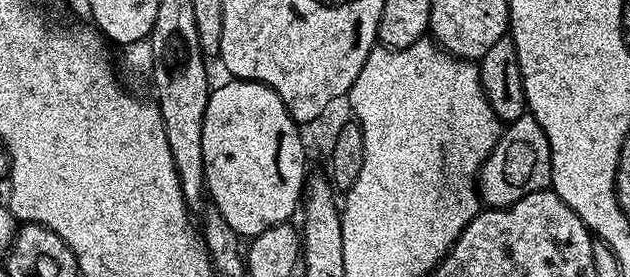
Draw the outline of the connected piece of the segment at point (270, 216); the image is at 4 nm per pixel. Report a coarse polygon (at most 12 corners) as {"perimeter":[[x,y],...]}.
{"perimeter":[[269,86],[205,107],[206,192],[240,238],[296,216],[300,126]]}

